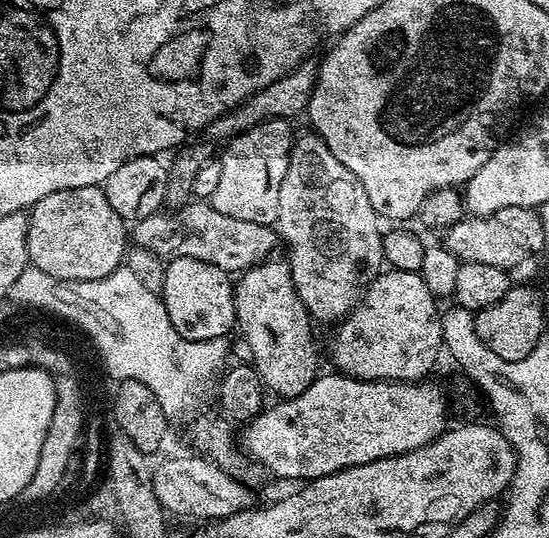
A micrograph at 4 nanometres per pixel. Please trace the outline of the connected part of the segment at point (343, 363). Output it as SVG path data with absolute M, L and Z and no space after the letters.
M386 268L377 274L377 278L365 286L353 312L344 318L336 326L337 334L329 341L329 357L333 360L332 368L338 373L344 373L346 377L358 377L360 381L407 381L416 383L426 380L430 376L429 372L437 365L437 356L443 353L443 342L441 340L441 323L442 314L437 313L438 298L433 296L432 291L427 287L427 283L423 283L420 273L412 273L411 271L399 271L398 269Z

